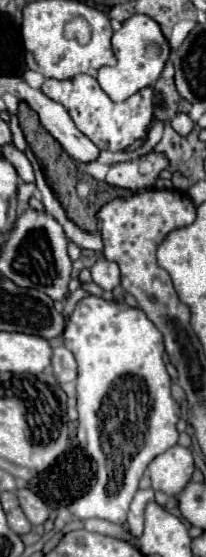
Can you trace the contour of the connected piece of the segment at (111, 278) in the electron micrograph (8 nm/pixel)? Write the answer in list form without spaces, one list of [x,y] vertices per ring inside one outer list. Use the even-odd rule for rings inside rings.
[[[98,259],[90,271],[92,271],[94,283],[100,285],[104,291],[112,291],[114,287],[120,285],[120,267],[114,261]]]

